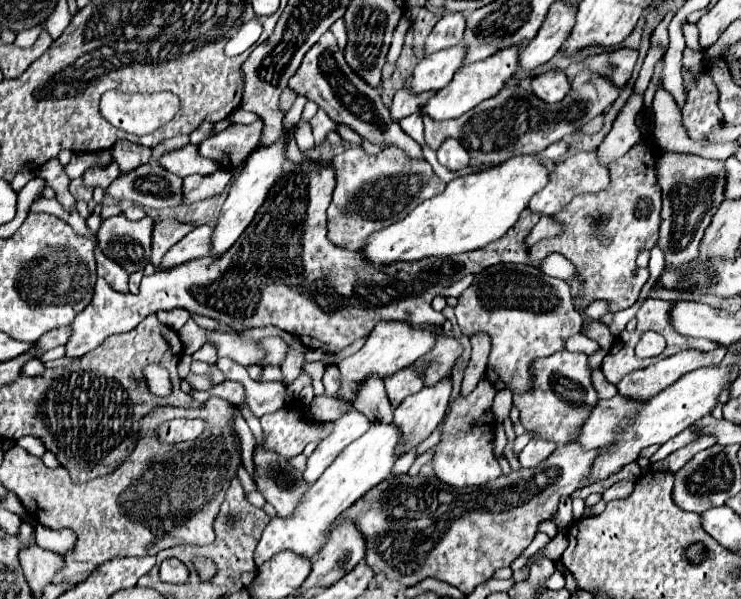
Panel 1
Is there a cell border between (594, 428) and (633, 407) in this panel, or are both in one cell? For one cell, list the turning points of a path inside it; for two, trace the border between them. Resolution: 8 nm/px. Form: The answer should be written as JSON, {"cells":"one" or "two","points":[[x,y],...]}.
{"cells":"one","points":[[610,412]]}

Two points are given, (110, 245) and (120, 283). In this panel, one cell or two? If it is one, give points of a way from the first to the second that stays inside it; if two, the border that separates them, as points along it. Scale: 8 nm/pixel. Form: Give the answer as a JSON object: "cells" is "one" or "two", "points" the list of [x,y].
{"cells":"two","points":[[96,246],[101,250],[101,253],[106,255],[106,258],[113,260],[116,264],[120,264],[129,275]]}

